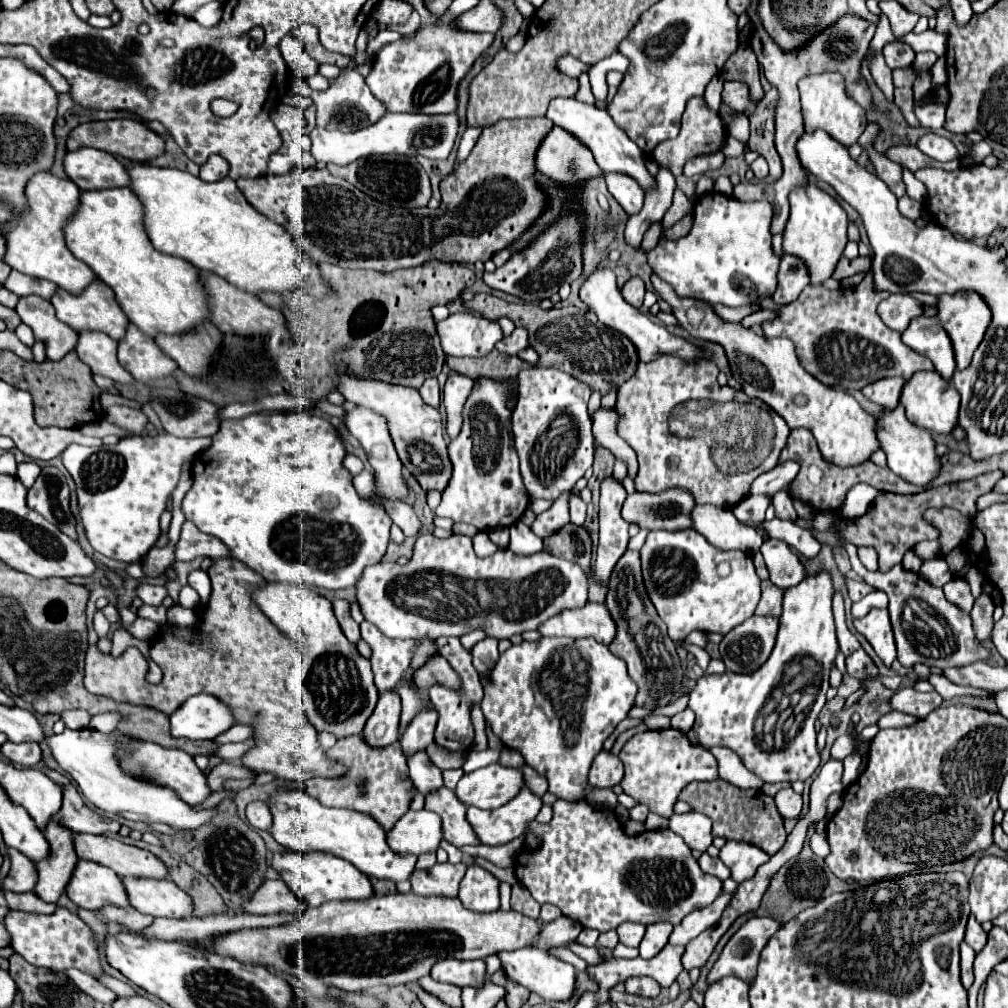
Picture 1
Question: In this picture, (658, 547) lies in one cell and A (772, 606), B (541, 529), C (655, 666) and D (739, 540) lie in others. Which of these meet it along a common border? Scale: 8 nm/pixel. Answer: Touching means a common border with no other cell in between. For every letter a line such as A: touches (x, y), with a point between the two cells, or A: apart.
A: touches (759, 597)
B: apart
C: touches (652, 601)
D: touches (718, 546)

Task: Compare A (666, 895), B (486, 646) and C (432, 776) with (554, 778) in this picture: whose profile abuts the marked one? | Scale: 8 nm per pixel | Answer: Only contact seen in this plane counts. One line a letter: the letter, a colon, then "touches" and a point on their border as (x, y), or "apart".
A: touches (570, 801)
B: touches (493, 667)
C: apart

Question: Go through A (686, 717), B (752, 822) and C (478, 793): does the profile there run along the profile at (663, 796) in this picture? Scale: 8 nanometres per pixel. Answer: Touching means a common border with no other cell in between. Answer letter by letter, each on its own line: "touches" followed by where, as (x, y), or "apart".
A: touches (678, 729)
B: touches (696, 781)
C: apart

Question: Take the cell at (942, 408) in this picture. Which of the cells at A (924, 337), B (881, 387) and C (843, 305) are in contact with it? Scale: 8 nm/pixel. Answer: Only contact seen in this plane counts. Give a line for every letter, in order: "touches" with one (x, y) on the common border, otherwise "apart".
A: touches (942, 376)
B: touches (901, 391)
C: touches (919, 371)

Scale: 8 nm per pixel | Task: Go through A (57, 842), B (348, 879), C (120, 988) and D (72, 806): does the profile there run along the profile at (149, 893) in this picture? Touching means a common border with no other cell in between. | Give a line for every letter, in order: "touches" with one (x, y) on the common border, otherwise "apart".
A: apart
B: apart
C: apart
D: apart

